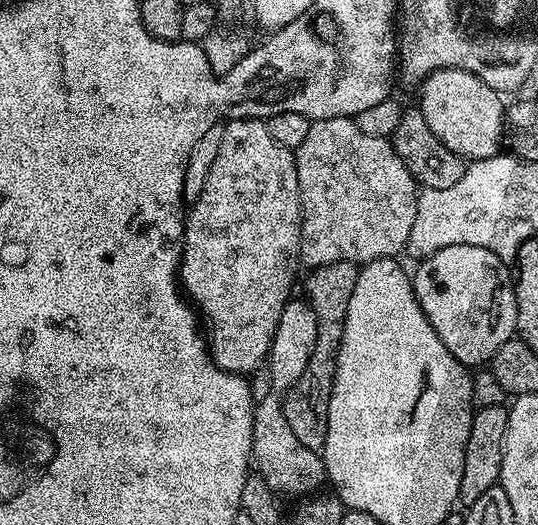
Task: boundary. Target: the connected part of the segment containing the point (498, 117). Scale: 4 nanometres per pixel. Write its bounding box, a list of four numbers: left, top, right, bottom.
[416,69,506,162]

